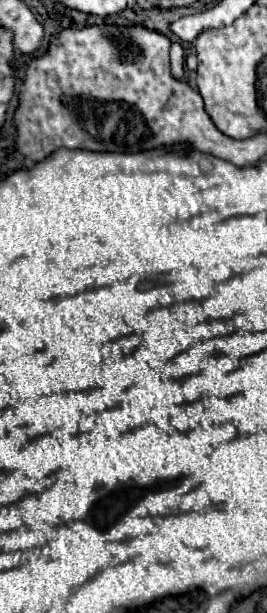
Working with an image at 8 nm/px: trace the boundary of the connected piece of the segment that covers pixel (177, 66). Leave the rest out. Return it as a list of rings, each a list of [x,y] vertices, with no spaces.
[[[172,44],[170,60],[172,60],[172,74],[176,78],[184,78],[184,48],[180,44]]]

